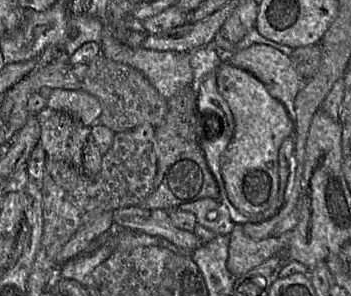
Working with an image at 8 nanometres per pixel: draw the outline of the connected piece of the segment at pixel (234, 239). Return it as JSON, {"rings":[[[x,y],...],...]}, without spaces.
{"rings":[[[236,224],[229,237],[228,269],[236,277],[247,273],[275,255],[285,244],[289,245],[292,230],[279,236],[253,239],[247,236],[241,224]]]}

